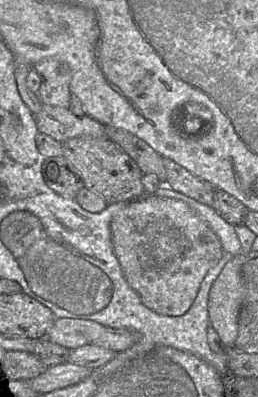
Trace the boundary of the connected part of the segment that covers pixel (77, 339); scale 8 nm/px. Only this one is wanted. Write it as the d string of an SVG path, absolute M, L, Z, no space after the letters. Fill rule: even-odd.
M57 318L45 339L68 349L94 344L105 326L92 320Z

